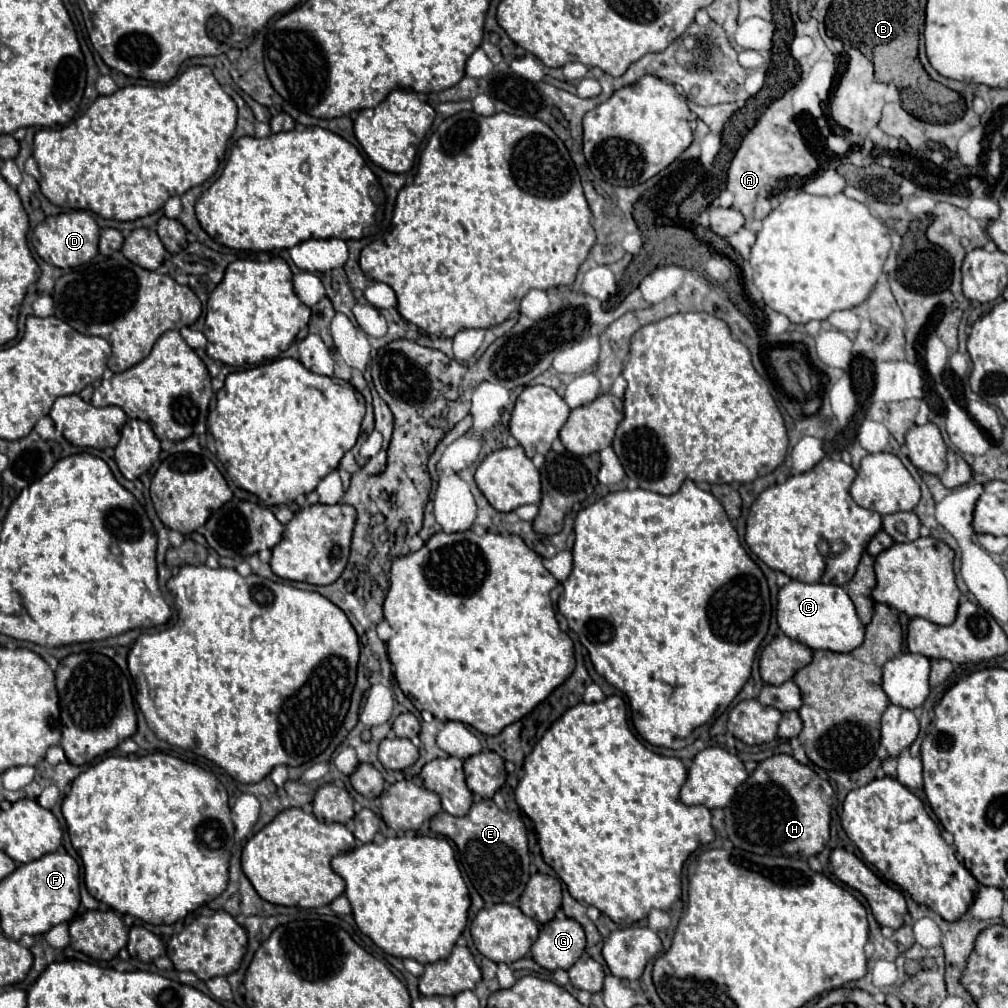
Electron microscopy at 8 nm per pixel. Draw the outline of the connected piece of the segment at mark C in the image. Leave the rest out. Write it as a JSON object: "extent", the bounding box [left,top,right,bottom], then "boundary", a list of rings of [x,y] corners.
{"extent":[776,581,864,653],"boundary":[[[790,581],[778,593],[778,611],[776,619],[780,629],[810,649],[828,649],[836,653],[848,653],[862,645],[864,625],[856,615],[856,607],[848,593],[838,585],[826,583],[802,583]]]}

